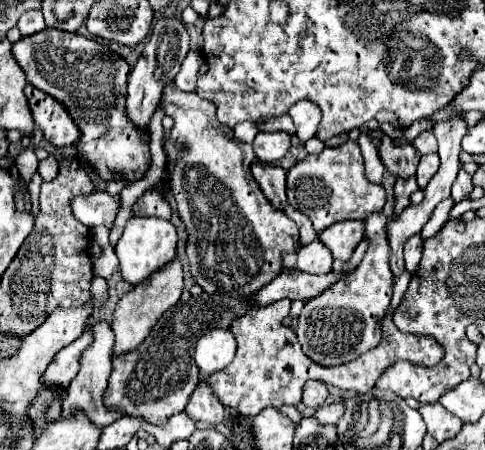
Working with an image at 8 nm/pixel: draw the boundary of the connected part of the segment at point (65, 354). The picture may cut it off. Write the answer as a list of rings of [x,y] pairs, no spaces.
[[[90,325],[84,327],[84,333],[80,335],[80,339],[76,339],[74,343],[70,343],[68,347],[60,349],[50,367],[44,371],[44,381],[48,385],[56,385],[56,387],[68,387],[68,383],[76,377],[76,371],[80,367],[80,355],[84,353],[84,347],[88,347],[88,343],[92,343],[92,331]]]

